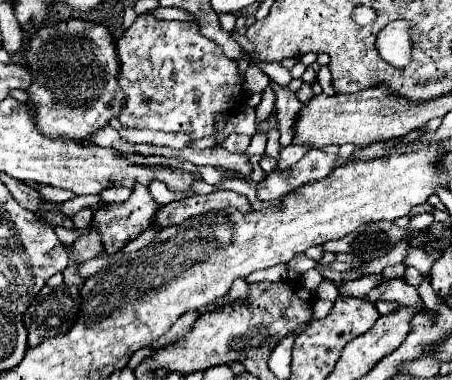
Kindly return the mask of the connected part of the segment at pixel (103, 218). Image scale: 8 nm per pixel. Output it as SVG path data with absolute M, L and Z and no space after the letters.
M137 184L131 198L123 204L109 204L105 210L99 210L93 214L93 224L101 230L101 240L103 240L103 246L105 246L105 252L107 254L115 254L119 250L125 248L127 242L135 240L149 224L151 224L151 218L153 214L157 212L159 204L149 196L149 190L143 186L143 184Z

